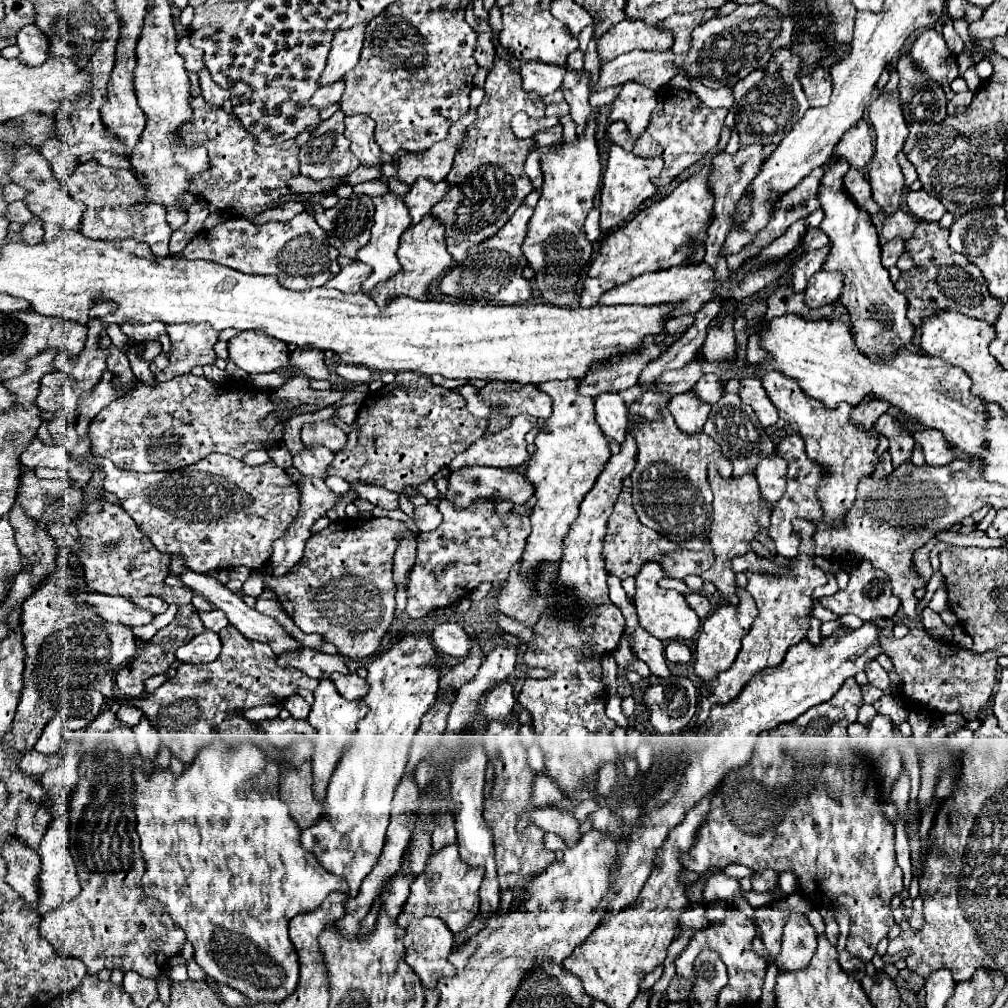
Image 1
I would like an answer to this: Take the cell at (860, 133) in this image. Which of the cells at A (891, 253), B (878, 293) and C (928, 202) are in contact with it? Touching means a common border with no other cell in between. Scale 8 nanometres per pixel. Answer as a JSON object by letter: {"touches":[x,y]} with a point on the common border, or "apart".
{"A":"apart","B":{"touches":[843,159]},"C":"apart"}

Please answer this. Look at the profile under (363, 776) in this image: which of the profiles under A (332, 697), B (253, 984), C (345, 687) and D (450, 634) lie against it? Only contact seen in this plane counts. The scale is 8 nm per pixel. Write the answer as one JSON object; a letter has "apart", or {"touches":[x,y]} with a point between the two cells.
{"A":{"touches":[335,766]},"B":{"touches":[319,862]},"C":{"touches":[367,690]},"D":{"touches":[432,643]}}

